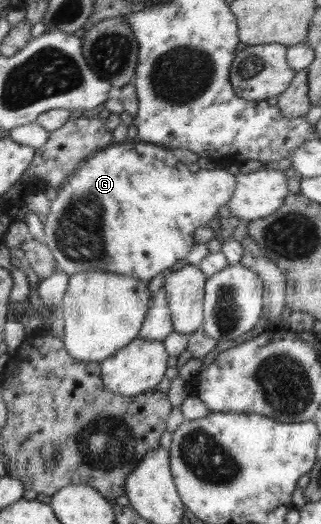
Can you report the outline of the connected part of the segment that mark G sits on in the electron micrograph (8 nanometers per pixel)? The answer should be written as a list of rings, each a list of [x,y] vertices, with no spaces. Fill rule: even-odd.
[[[138,140],[111,144],[83,162],[57,190],[57,197],[51,202],[45,219],[44,240],[58,267],[69,276],[104,271],[150,282],[179,259],[186,259],[195,244],[195,230],[209,225],[219,208],[230,201],[235,188],[236,177],[225,168],[201,168],[191,172],[174,157],[171,149],[163,146]]]

